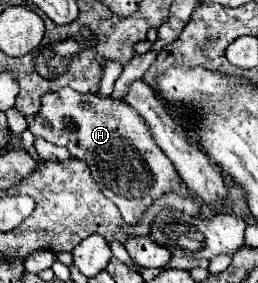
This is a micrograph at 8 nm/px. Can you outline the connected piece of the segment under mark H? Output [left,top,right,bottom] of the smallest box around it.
[28,88,186,224]

